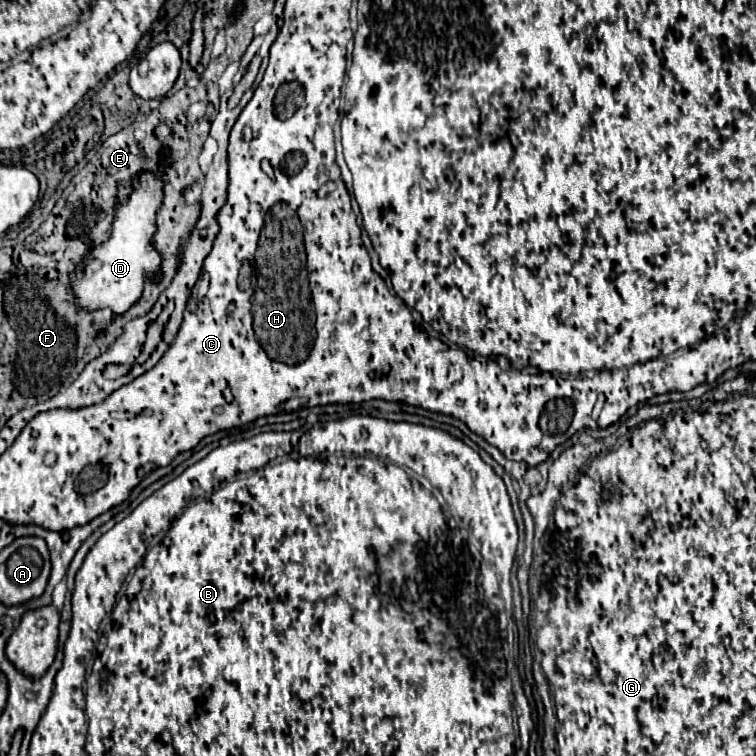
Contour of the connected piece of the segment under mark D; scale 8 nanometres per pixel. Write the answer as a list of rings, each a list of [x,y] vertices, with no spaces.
[[[163,147],[159,151],[159,167],[157,171],[141,171],[135,179],[133,179],[133,189],[131,193],[127,195],[127,201],[119,201],[115,205],[115,217],[113,217],[113,223],[111,223],[111,235],[107,241],[99,243],[97,247],[91,247],[89,253],[85,253],[83,257],[83,265],[79,271],[75,273],[69,273],[69,283],[71,283],[71,291],[73,291],[73,303],[77,309],[83,309],[83,311],[99,311],[99,309],[105,309],[109,307],[111,313],[113,313],[113,321],[123,315],[125,311],[129,311],[143,295],[143,289],[145,289],[145,281],[151,279],[153,283],[159,281],[161,277],[161,263],[163,263],[163,257],[161,253],[153,247],[153,235],[157,233],[157,213],[163,205],[163,187],[165,187],[165,181],[163,181],[163,175],[171,169],[171,161],[169,161],[169,149]]]

